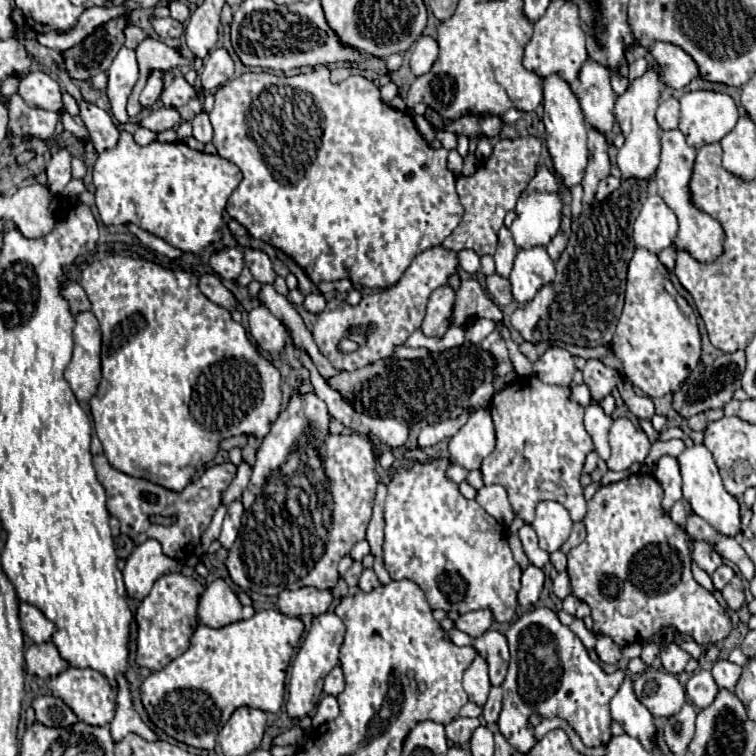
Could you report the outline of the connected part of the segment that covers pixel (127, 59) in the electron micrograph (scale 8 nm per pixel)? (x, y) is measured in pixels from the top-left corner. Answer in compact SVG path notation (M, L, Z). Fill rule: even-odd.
M123 46L107 71L107 98L111 102L113 116L121 124L129 120L126 104L138 77L139 68L135 50Z

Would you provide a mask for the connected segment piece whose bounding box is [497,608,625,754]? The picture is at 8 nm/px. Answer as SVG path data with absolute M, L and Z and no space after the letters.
M535 608L523 614L507 630L507 642L511 652L509 672L503 688L503 710L499 716L499 732L521 754L527 754L537 738L529 728L529 716L539 714L543 718L563 718L583 740L585 746L601 746L611 740L611 696L625 678L623 670L611 674L603 672L597 662L589 658L589 652L581 640L559 622L557 614L549 608Z

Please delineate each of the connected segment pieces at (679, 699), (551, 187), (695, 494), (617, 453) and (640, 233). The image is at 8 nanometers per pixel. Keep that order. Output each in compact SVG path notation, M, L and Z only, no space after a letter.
M649 668L633 682L633 690L653 716L675 716L685 704L685 690L669 672Z
M541 166L535 174L535 178L529 182L521 198L517 200L517 218L511 224L511 234L513 242L517 248L535 248L535 246L547 246L549 240L559 232L559 222L561 222L561 182L555 172L547 170Z
M699 444L699 446L687 448L683 454L679 454L677 460L681 466L681 476L683 476L683 498L689 500L691 510L699 514L703 520L707 520L713 526L713 530L721 536L735 538L737 534L741 534L739 502L723 488L723 482L711 452L703 444Z
M617 418L613 422L613 430L609 432L611 458L609 468L615 472L629 470L631 464L643 462L651 450L651 444L645 432L637 430L637 426L629 418Z
M649 194L633 226L633 242L653 254L673 246L677 236L677 216L659 194Z

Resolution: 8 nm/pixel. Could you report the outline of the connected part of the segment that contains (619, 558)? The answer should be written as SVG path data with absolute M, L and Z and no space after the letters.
M631 474L625 480L597 488L595 496L587 502L587 514L583 520L587 526L587 538L567 554L567 574L573 596L589 604L593 618L591 630L609 636L619 648L647 640L657 628L675 628L691 634L701 646L719 644L733 628L731 618L717 598L695 582L691 574L689 536L685 528L671 518L665 518L661 500L661 486L651 474Z

